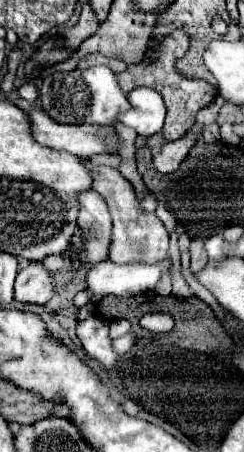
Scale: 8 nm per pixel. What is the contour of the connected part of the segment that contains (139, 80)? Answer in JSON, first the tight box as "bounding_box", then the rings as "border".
{"bounding_box":[118,33,216,143],"border":[[[172,33],[172,35],[164,37],[162,41],[158,41],[154,47],[150,47],[144,53],[144,57],[142,57],[140,63],[128,65],[128,69],[118,75],[118,83],[120,83],[120,87],[122,87],[124,93],[130,93],[136,87],[150,87],[150,89],[158,91],[164,97],[164,105],[168,109],[166,129],[162,131],[164,143],[182,139],[184,133],[188,133],[188,129],[194,127],[198,111],[202,107],[206,107],[208,103],[212,103],[214,97],[216,97],[216,89],[210,83],[198,81],[198,79],[184,79],[182,75],[176,73],[174,63],[186,51],[188,51],[188,35],[186,33]]]}

